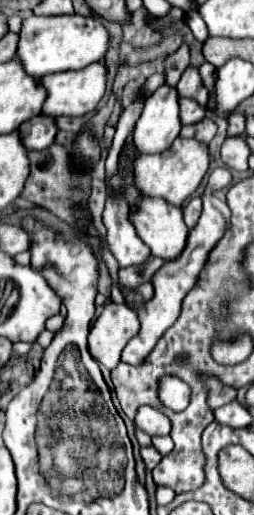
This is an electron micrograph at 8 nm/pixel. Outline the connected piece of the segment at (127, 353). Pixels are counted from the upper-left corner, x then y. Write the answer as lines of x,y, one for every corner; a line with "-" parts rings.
204,194
202,202
204,202
202,216
200,216
198,224
188,232
188,240
186,240
182,254
176,260
164,262
164,266
154,274
154,278
152,278
154,296
148,302
140,302
138,306
136,303
126,300
126,305
133,309
140,318
140,334
134,336
122,352
122,362
126,362
126,364
132,364
132,366
142,364
148,358
148,354
154,350
158,340
164,336
164,332
176,322
176,318
180,314
180,304
182,304
184,296
188,294
188,290
192,290
192,286
196,284
200,266
208,258
208,250
212,250
212,244
216,244
230,226
230,210
228,210
226,202
218,200
214,194

